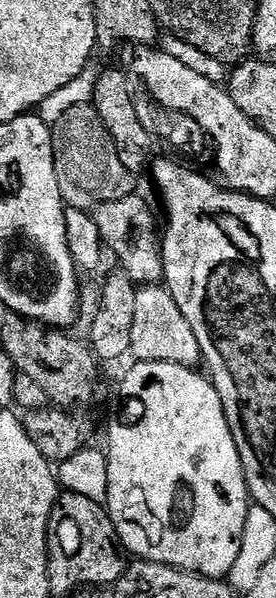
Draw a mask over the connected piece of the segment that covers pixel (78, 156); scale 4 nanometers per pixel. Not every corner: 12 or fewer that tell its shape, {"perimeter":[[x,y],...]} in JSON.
{"perimeter":[[91,103],[51,127],[68,208],[136,194]]}

